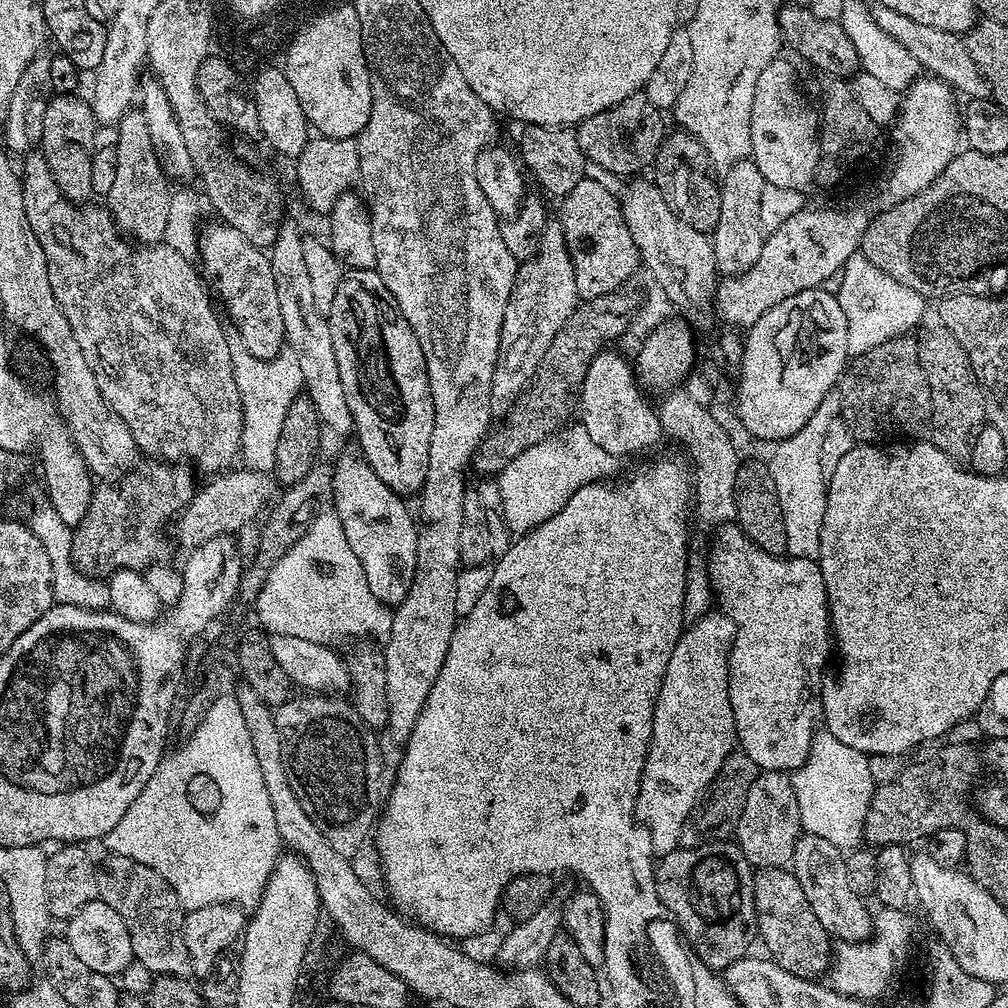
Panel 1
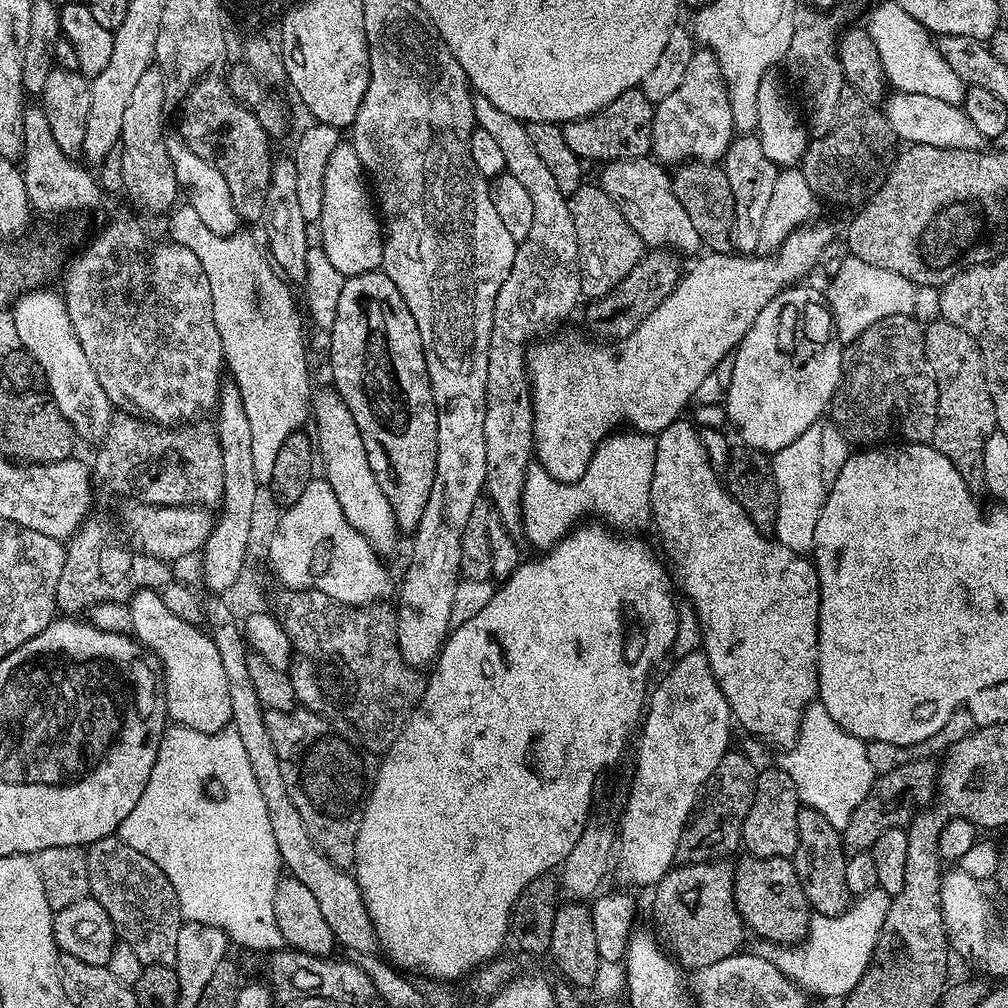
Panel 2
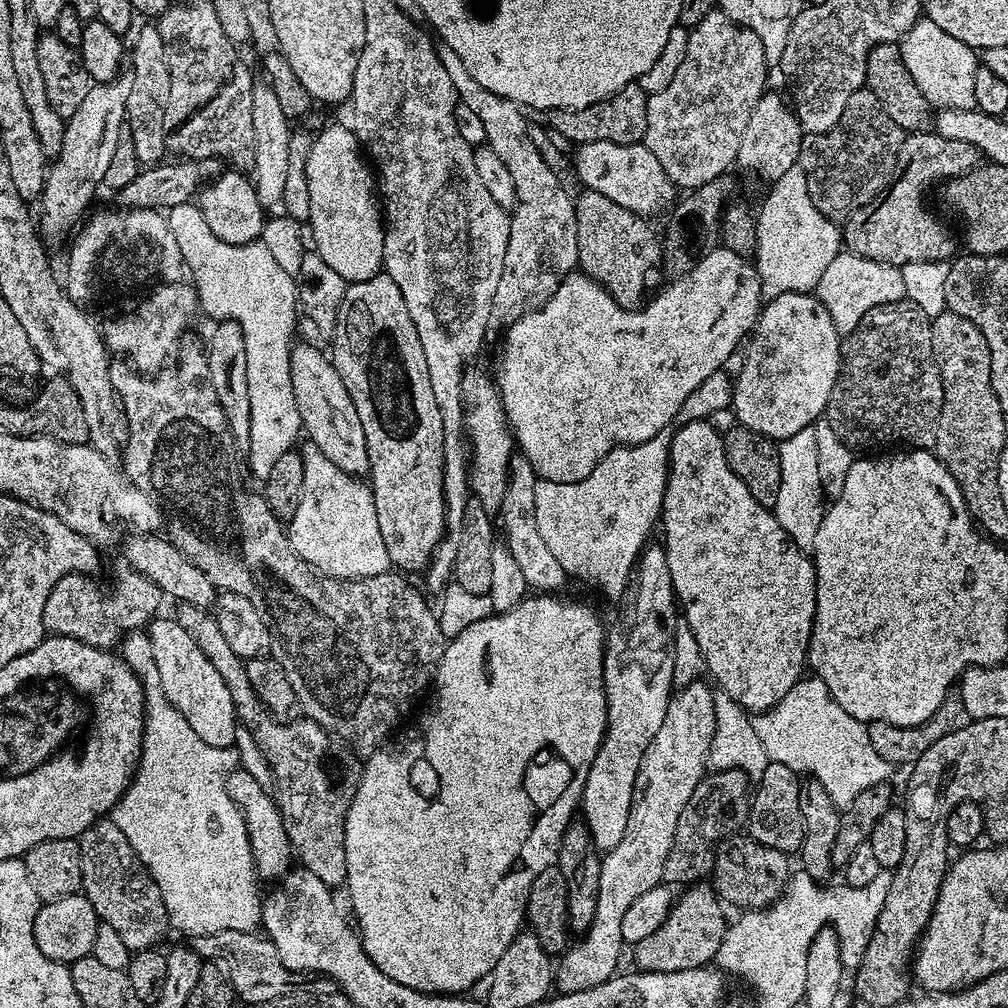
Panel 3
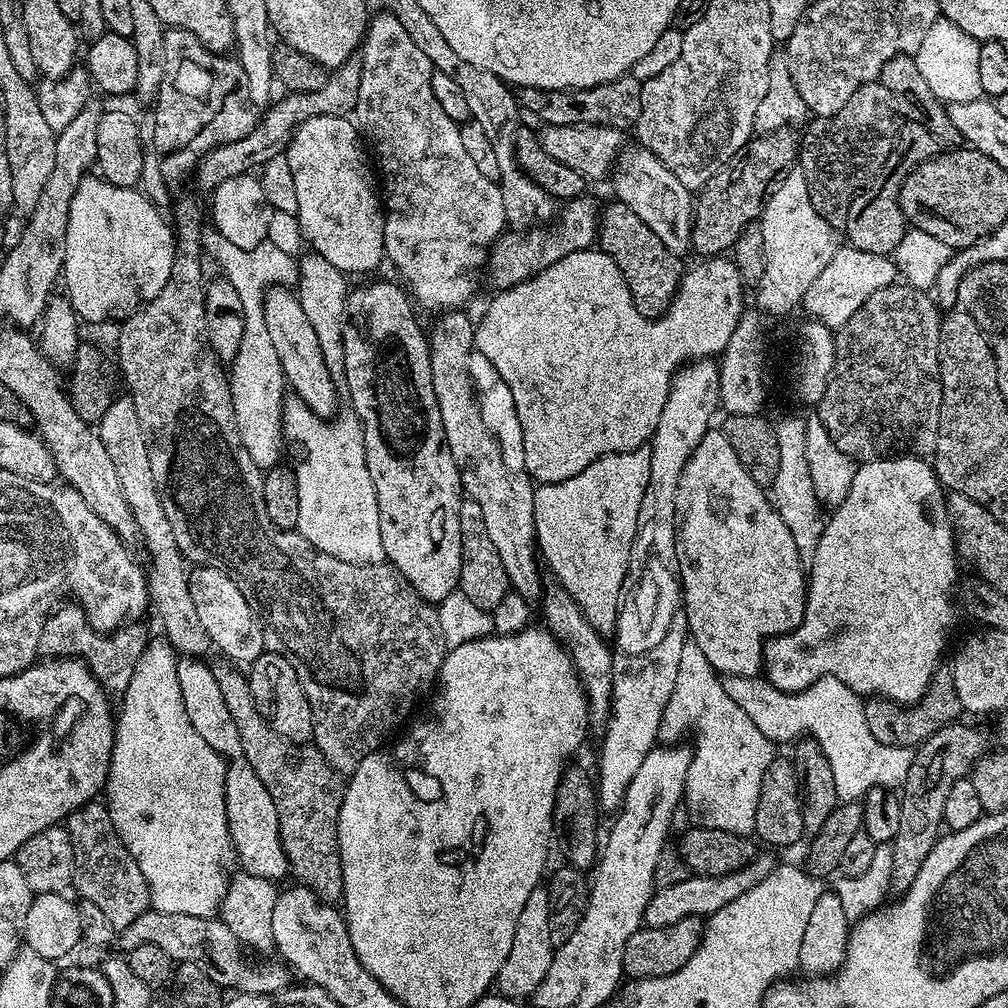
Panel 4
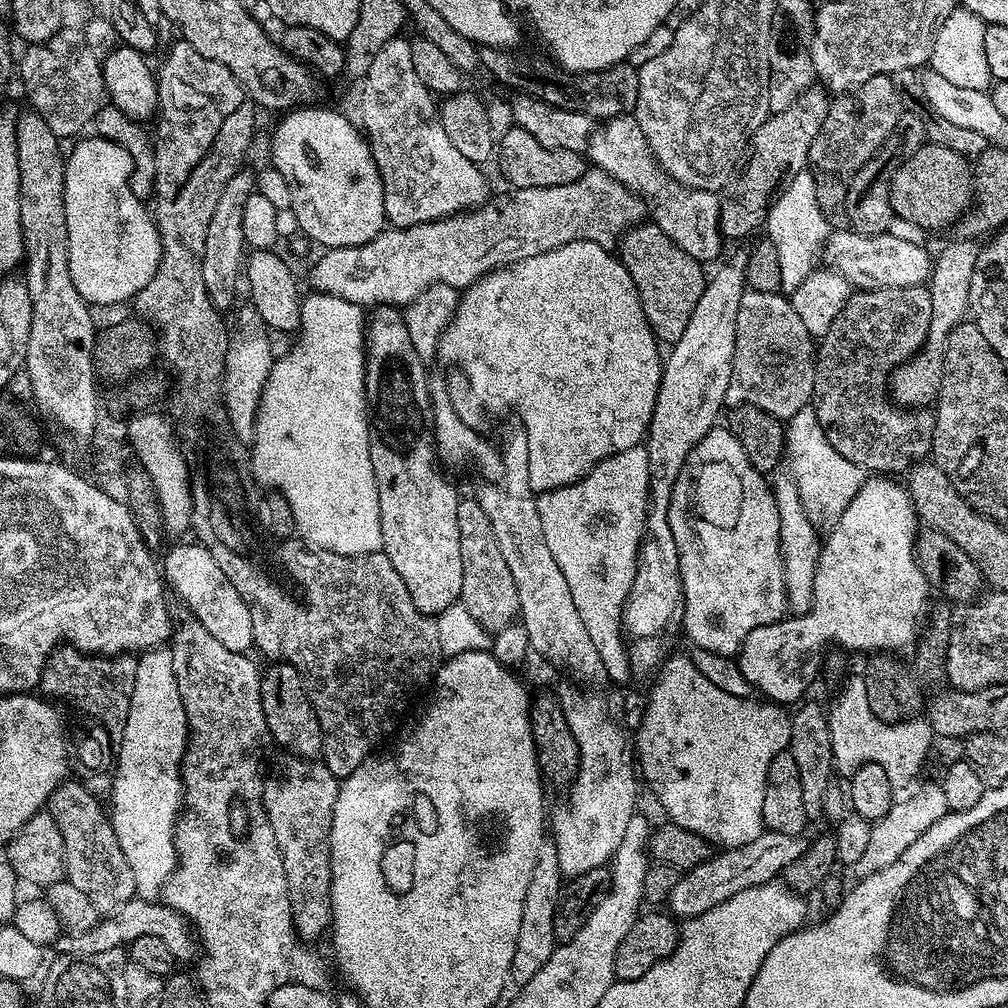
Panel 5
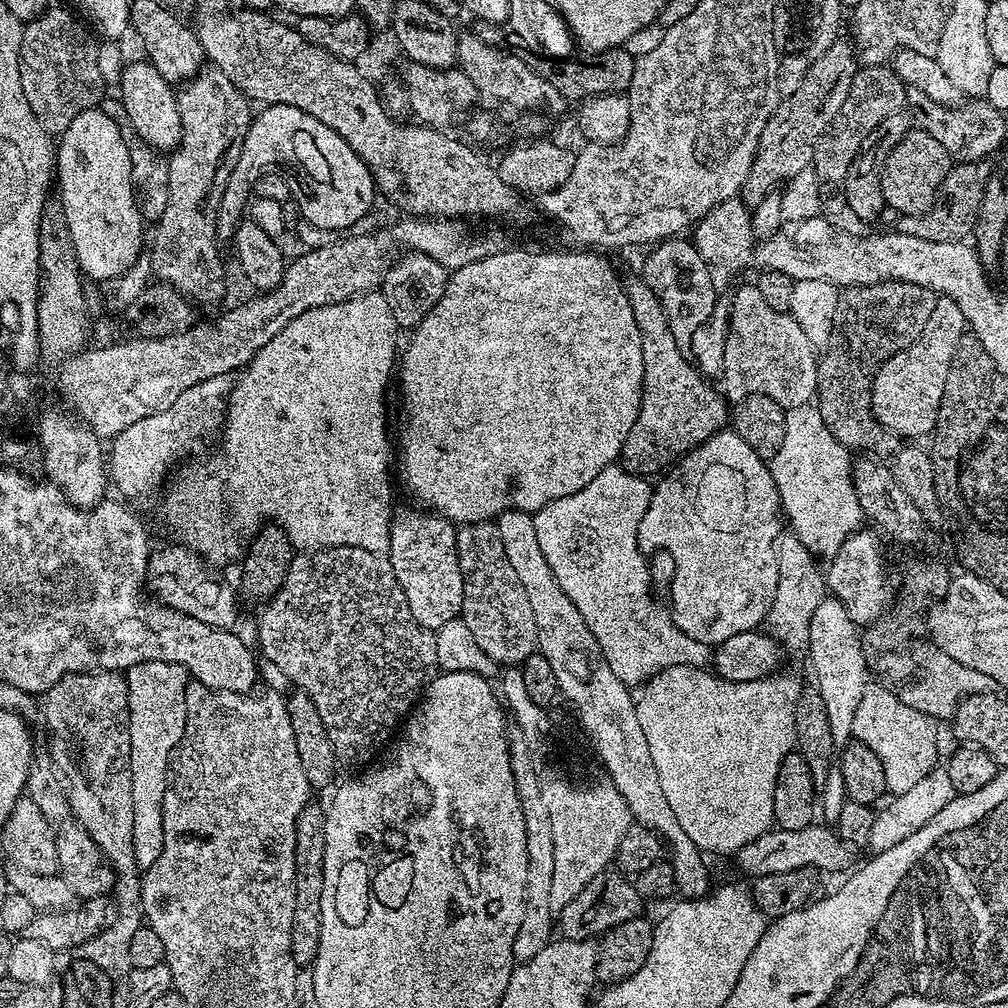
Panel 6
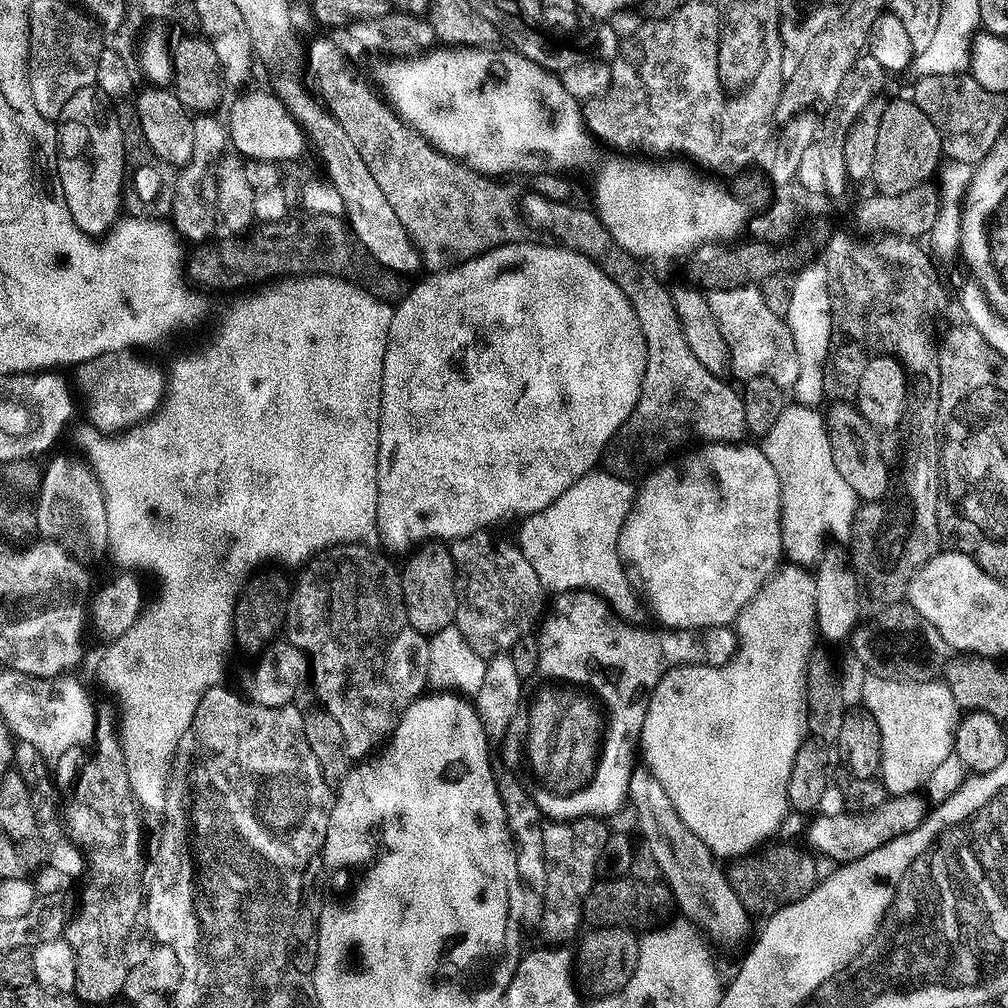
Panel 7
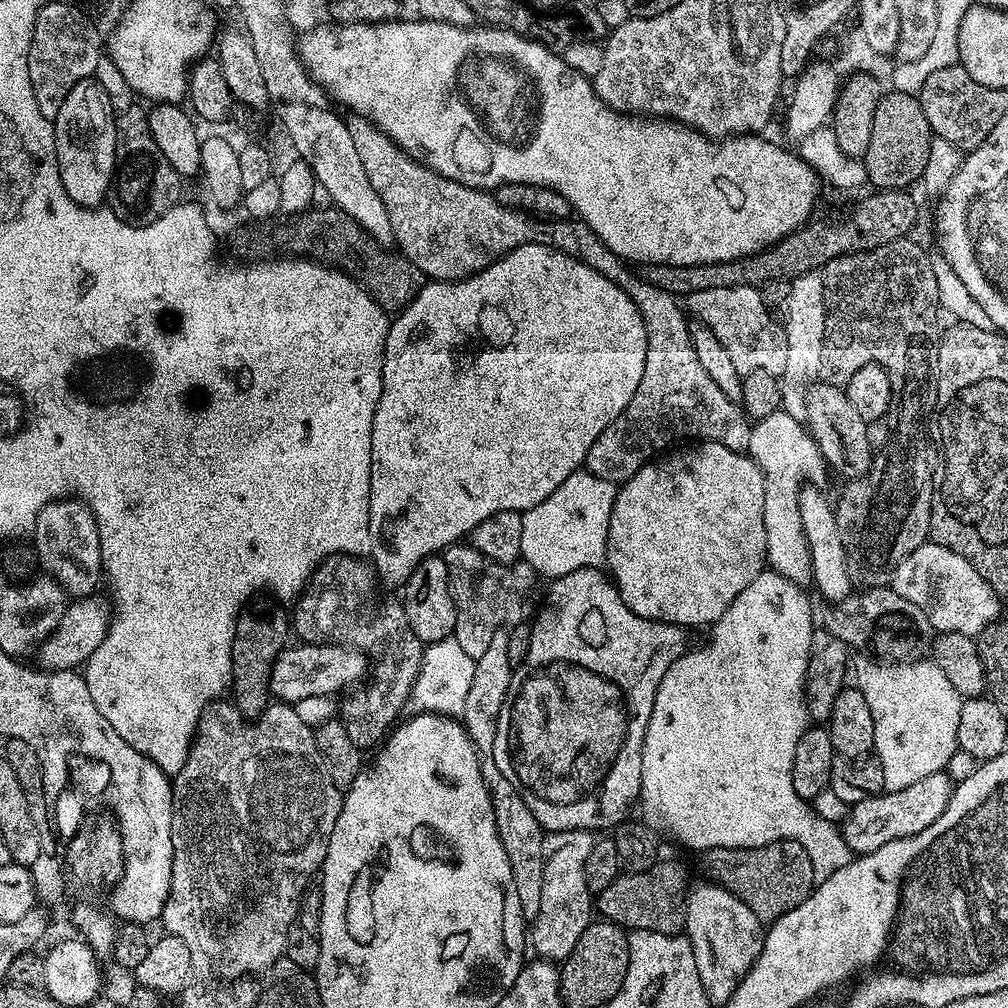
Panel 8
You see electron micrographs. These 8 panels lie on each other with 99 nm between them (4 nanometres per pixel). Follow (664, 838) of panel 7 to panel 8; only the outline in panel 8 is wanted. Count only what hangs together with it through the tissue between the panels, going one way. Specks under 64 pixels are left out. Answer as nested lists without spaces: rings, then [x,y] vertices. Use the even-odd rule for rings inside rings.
[[[703,883],[696,884],[693,888],[691,885],[687,889],[684,897],[684,932],[694,950],[694,966],[698,966],[698,978],[706,990],[709,1005],[722,1006],[732,997],[741,978],[754,966],[764,945],[765,929],[762,927],[762,921],[754,914],[754,910],[750,910],[746,902],[730,894],[730,890],[726,890],[721,884]]]

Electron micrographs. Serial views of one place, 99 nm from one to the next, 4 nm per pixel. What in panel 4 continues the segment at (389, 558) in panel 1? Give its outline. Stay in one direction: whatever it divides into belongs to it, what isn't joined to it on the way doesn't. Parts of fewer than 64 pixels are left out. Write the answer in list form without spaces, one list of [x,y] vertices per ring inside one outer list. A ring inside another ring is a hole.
[[[288,286],[269,287],[264,293],[264,317],[270,342],[278,354],[278,362],[282,362],[287,387],[319,416],[331,417],[337,411],[336,384],[332,381],[335,379],[326,366],[326,358],[322,358],[323,346],[318,342],[318,330],[310,323],[310,318],[306,318],[299,295]]]

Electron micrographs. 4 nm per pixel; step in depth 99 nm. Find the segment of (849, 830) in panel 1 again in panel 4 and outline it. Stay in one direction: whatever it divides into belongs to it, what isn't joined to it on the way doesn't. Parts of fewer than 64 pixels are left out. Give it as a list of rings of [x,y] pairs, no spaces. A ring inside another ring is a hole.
[[[724,676],[723,684],[726,693],[730,694],[732,701],[738,702],[747,717],[758,726],[762,734],[777,745],[788,744],[801,738],[811,738],[818,742],[818,746],[826,754],[826,762],[830,762],[830,771],[834,774],[834,786],[837,797],[841,801],[860,800],[871,788],[895,789],[903,785],[906,774],[910,774],[910,762],[914,755],[911,748],[899,748],[894,745],[883,745],[878,742],[866,724],[864,713],[865,701],[846,682],[836,676],[823,676],[814,681],[806,690],[801,692],[783,692],[767,679],[757,676]]]

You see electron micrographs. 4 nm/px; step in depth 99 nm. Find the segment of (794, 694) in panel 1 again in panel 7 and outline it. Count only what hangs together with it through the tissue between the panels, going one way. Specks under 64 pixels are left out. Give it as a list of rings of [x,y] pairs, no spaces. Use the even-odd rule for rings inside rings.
[[[701,443],[681,460],[664,464],[639,481],[641,484],[624,519],[618,546],[620,557],[638,581],[647,611],[649,608],[664,623],[661,625],[665,629],[699,630],[731,625],[754,594],[758,594],[773,572],[781,567],[778,476],[763,447],[756,445],[755,448],[748,443]]]

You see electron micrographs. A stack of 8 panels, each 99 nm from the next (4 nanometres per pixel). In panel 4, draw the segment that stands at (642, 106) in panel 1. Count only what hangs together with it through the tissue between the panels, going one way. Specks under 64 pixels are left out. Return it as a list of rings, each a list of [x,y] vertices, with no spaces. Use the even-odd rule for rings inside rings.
[[[630,74],[602,82],[589,88],[568,90],[542,90],[541,88],[516,88],[519,107],[537,116],[544,126],[606,126],[621,130],[635,129],[638,114],[642,114],[642,82]]]

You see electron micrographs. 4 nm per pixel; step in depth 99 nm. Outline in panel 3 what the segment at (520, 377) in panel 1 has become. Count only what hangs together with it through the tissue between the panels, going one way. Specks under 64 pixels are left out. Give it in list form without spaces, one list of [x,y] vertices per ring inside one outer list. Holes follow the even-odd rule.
[[[441,45],[438,50],[439,60],[446,69],[446,74],[453,82],[459,103],[469,107],[479,119],[486,131],[486,146],[502,158],[506,171],[514,182],[516,191],[516,207],[510,212],[510,242],[506,242],[506,259],[502,262],[502,275],[498,277],[498,286],[494,289],[494,302],[490,306],[490,325],[493,329],[507,329],[518,318],[531,312],[533,308],[541,308],[552,297],[554,290],[558,290],[560,283],[569,274],[577,271],[580,259],[578,258],[578,226],[576,225],[576,202],[573,196],[563,189],[561,177],[556,177],[556,168],[543,160],[542,154],[529,138],[529,123],[525,122],[525,113],[519,105],[502,98],[493,91],[486,90],[471,77],[462,60],[454,50]],[[522,454],[513,455],[508,466],[508,485],[502,498],[498,520],[504,523],[502,540],[512,555],[512,567],[520,572],[525,585],[536,594],[560,594],[563,593],[564,583],[569,583],[570,577],[562,570],[558,558],[554,558],[554,553],[546,547],[546,541],[538,531],[538,517],[534,507],[534,486],[537,479],[536,472],[526,457]]]

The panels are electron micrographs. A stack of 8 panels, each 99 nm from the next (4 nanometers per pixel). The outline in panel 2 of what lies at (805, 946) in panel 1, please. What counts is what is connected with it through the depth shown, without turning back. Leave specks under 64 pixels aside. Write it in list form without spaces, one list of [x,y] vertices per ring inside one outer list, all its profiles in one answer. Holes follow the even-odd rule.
[[[745,855],[734,864],[734,902],[740,917],[749,929],[776,946],[796,946],[808,934],[810,909],[796,873],[795,863],[789,857],[766,858]]]

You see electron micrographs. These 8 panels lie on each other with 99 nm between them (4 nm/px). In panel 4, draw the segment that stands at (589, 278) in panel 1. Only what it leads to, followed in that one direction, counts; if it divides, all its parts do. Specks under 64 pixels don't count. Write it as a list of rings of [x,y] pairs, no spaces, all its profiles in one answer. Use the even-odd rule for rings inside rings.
[[[611,202],[603,205],[598,221],[598,248],[622,270],[622,278],[626,278],[626,286],[630,290],[630,298],[634,298],[634,306],[638,314],[649,318],[661,316],[672,304],[676,292],[680,288],[680,277],[686,268],[681,257],[674,255],[666,246],[662,246],[658,234],[634,214],[625,204]]]

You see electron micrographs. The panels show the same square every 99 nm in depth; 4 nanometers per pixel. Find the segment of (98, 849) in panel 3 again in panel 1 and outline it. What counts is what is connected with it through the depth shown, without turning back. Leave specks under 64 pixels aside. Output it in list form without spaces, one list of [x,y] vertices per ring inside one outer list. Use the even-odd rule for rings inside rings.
[[[109,855],[107,859],[98,872],[99,899],[114,906],[122,922],[126,922],[134,960],[148,967],[156,976],[191,977],[190,954],[184,937],[186,910],[170,882],[166,882],[158,870],[142,866],[142,862],[134,862],[134,858]]]

